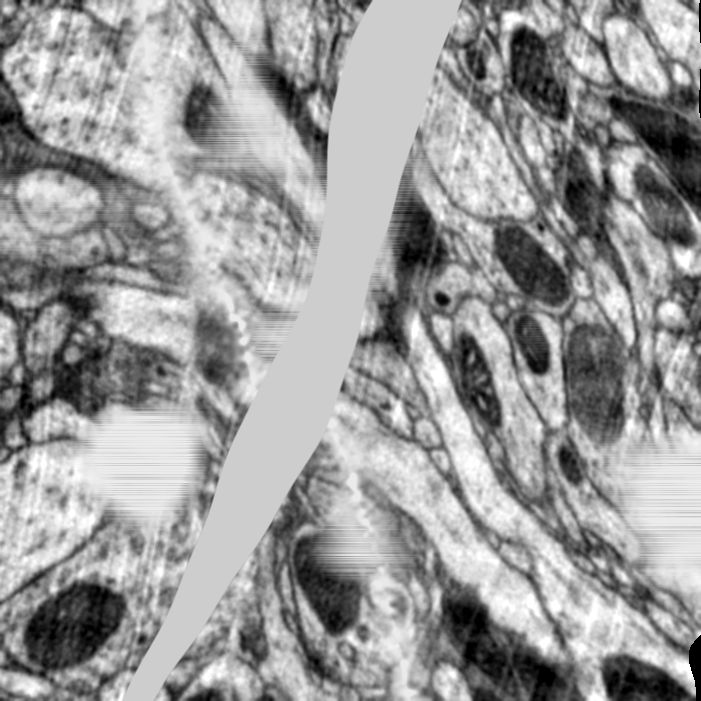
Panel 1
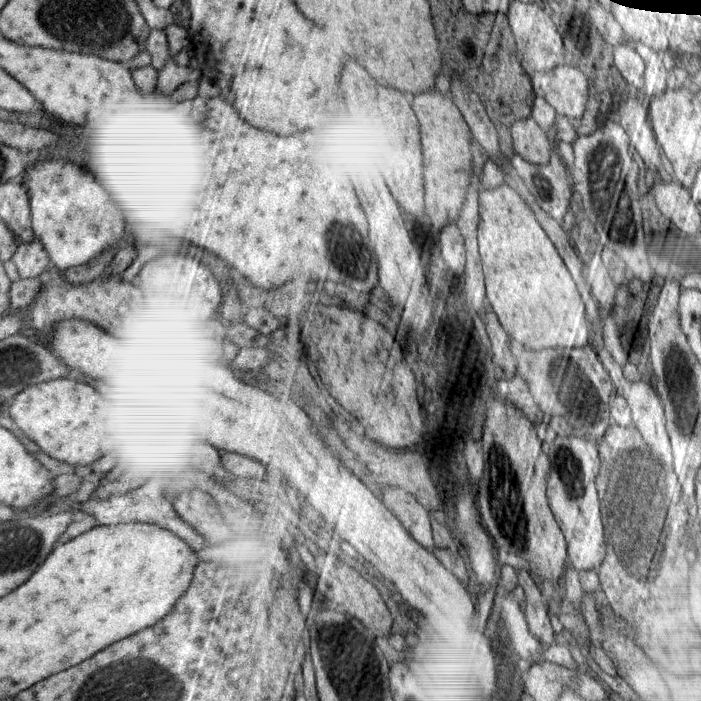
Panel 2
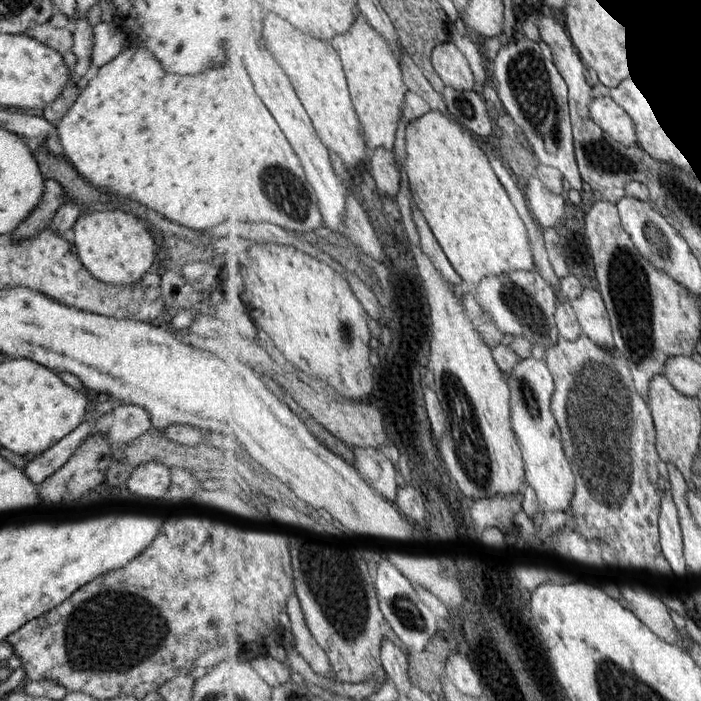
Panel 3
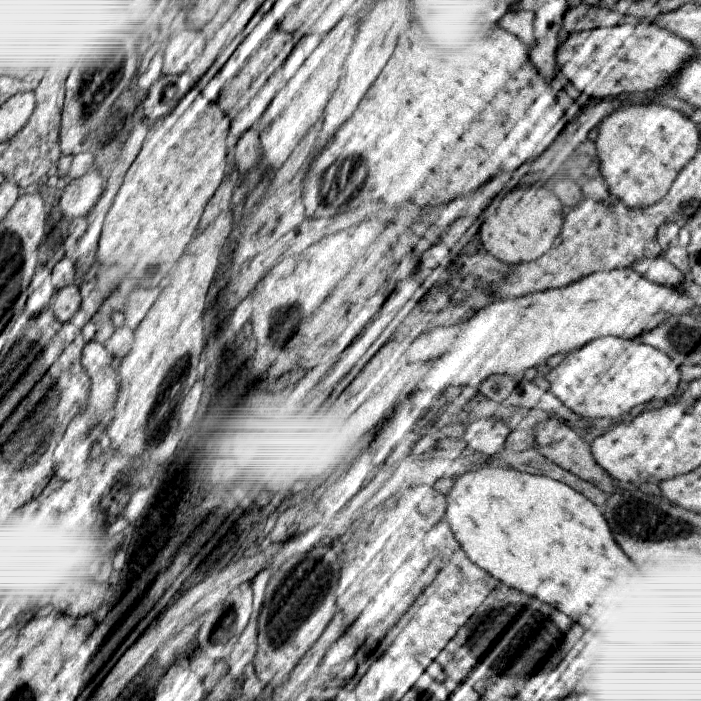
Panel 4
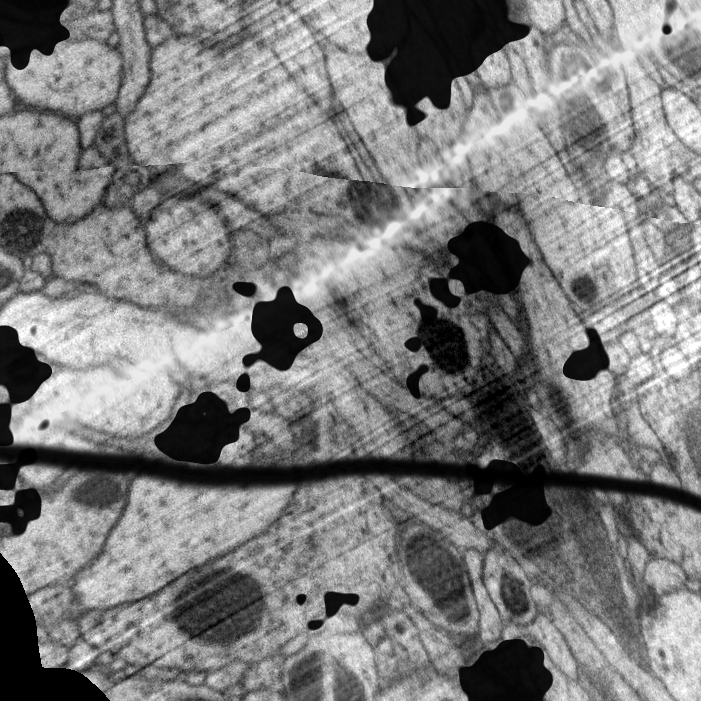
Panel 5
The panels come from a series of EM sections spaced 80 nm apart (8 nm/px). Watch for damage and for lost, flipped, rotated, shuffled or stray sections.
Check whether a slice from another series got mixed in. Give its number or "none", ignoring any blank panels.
none

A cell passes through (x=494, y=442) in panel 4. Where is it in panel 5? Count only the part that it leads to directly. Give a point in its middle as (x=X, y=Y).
(x=235, y=447)

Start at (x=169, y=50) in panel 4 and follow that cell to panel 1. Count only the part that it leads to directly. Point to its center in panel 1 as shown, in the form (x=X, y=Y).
(x=461, y=25)

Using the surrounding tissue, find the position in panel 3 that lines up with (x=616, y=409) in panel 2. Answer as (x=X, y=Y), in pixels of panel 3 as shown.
(x=562, y=323)

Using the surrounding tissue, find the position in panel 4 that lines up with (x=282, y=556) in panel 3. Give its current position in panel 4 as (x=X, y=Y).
(x=353, y=569)

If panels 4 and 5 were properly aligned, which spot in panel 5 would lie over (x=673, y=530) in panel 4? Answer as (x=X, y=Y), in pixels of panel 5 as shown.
(x=58, y=499)

